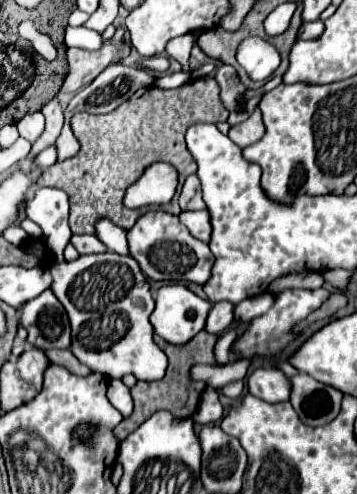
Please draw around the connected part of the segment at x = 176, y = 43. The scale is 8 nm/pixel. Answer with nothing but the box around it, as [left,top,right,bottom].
[168,35,196,71]

